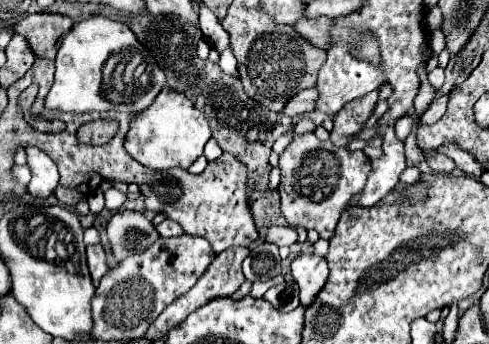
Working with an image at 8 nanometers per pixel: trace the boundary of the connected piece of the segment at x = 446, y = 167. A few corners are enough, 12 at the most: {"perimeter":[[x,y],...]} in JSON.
{"perimeter":[[441,153],[425,157],[439,175],[451,173],[455,163]]}

